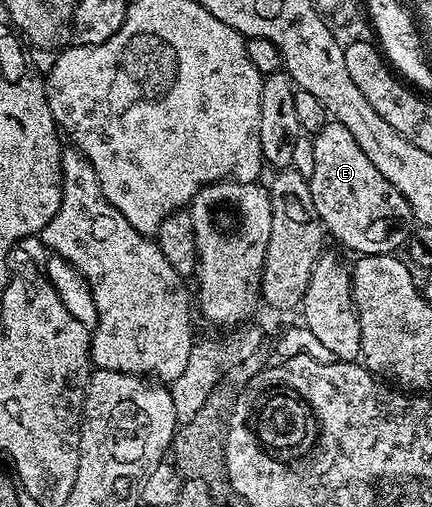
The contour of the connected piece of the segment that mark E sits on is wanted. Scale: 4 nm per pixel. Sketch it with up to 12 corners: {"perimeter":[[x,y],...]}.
{"perimeter":[[343,125],[312,140],[322,227],[361,257],[400,252],[403,193]]}

